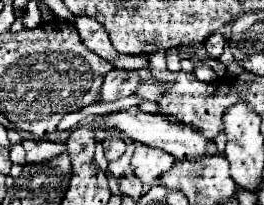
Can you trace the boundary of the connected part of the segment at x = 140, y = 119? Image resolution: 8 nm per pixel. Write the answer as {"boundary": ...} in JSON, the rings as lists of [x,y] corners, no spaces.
{"boundary":[[[129,107],[129,109],[123,109],[123,111],[117,111],[117,113],[109,113],[105,115],[99,125],[99,129],[115,129],[119,133],[125,133],[131,141],[139,141],[147,147],[159,147],[163,151],[167,151],[169,155],[173,155],[175,159],[201,159],[201,155],[209,153],[217,153],[215,149],[215,143],[205,139],[199,131],[193,131],[193,127],[185,127],[183,123],[169,123],[163,115],[151,115],[151,113],[145,113],[141,111],[139,107]]]}

